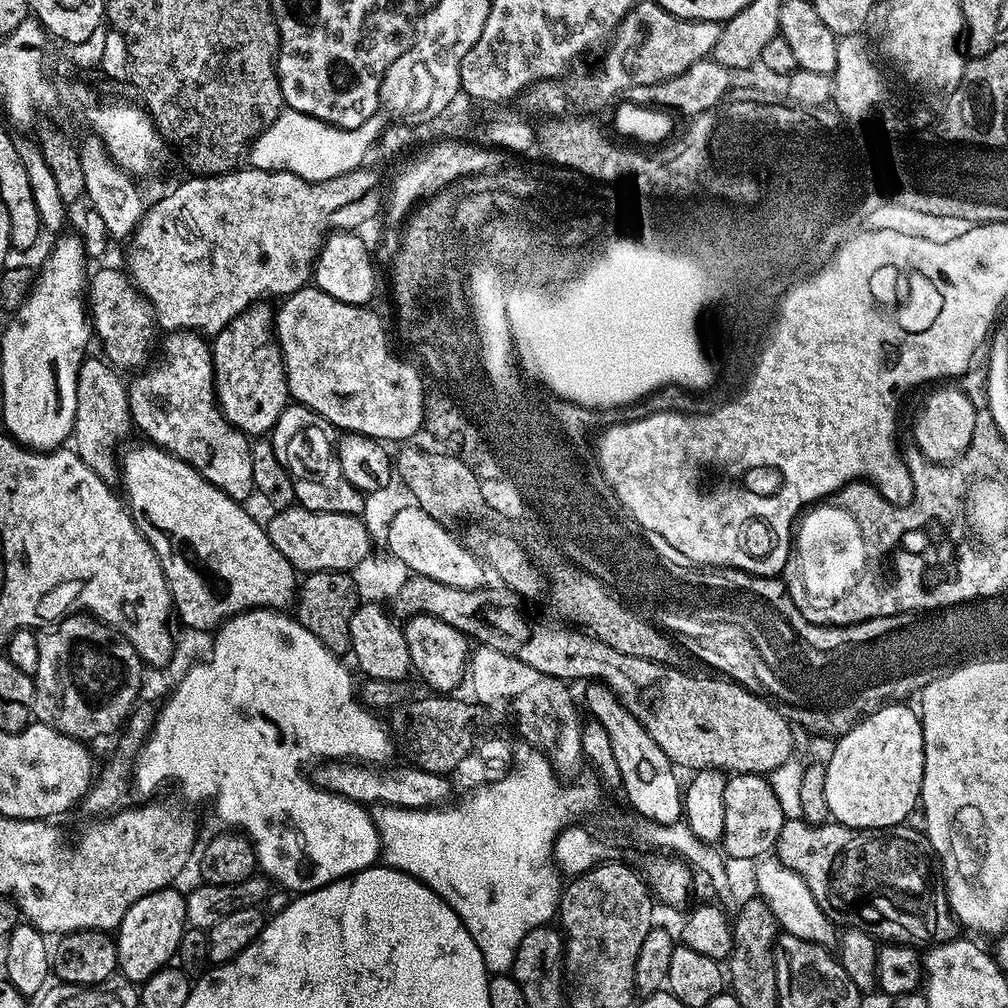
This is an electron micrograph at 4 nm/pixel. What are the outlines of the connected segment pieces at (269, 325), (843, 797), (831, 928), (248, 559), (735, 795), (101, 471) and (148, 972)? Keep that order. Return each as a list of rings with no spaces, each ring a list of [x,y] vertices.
[[[257,302],[245,309],[217,333],[210,344],[220,413],[249,438],[271,433],[290,403],[284,356],[276,340],[274,308],[268,304],[271,303]]]
[[[904,702],[885,704],[835,741],[836,749],[824,764],[826,806],[830,806],[830,817],[835,823],[848,828],[895,828],[917,811],[924,773],[924,739],[917,709],[908,706]]]
[[[775,858],[761,859],[756,865],[756,872],[755,891],[759,899],[764,900],[766,906],[770,906],[777,925],[787,935],[802,938],[806,942],[821,944],[826,949],[831,949],[835,945],[838,935],[837,925],[833,924],[830,918],[826,918],[822,906],[814,902],[814,894],[810,894],[810,886],[806,886],[801,876],[794,870],[790,870],[790,866],[786,866],[781,860]]]
[[[143,442],[137,448],[132,448],[128,453],[122,456],[122,480],[124,476],[124,492],[126,497],[126,507],[132,514],[132,521],[138,526],[140,533],[147,538],[150,546],[156,552],[160,559],[160,565],[164,571],[164,577],[168,579],[168,589],[172,595],[175,615],[180,615],[181,625],[185,629],[196,629],[202,632],[219,629],[225,620],[231,620],[239,612],[249,612],[252,608],[271,608],[273,610],[284,610],[293,603],[294,597],[298,591],[298,573],[292,567],[292,563],[287,560],[282,553],[276,549],[274,542],[270,542],[266,528],[250,518],[246,514],[241,501],[230,498],[222,490],[218,490],[194,466],[179,460],[174,454],[170,454],[165,448],[158,448],[151,442]]]
[[[738,772],[728,776],[726,782],[726,826],[722,841],[725,857],[752,859],[767,857],[778,842],[785,822],[782,806],[774,795],[771,779],[755,772]]]
[[[86,358],[78,370],[78,390],[76,391],[76,413],[71,439],[76,440],[74,451],[98,474],[98,478],[109,482],[118,476],[118,452],[116,447],[134,432],[132,411],[128,405],[129,385],[119,371],[108,363],[107,359],[92,360]]]
[[[169,886],[154,890],[154,894],[146,894],[146,898],[138,898],[138,902],[126,910],[126,918],[122,918],[114,936],[118,954],[116,966],[124,979],[139,986],[177,955],[188,922],[184,898],[183,891],[179,892],[176,886]]]

